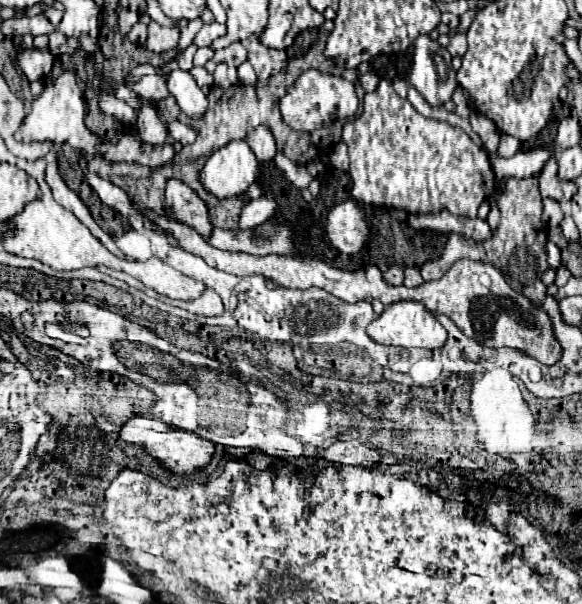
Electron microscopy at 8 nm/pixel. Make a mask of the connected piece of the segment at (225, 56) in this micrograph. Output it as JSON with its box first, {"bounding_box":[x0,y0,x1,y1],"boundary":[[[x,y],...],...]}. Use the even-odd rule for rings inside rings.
{"bounding_box":[212,42,246,66],"boundary":[[[234,42],[234,44],[230,44],[228,48],[216,50],[212,60],[214,60],[214,62],[226,62],[226,64],[230,64],[230,66],[240,66],[240,64],[246,60],[246,48],[244,48],[240,42]]]}

